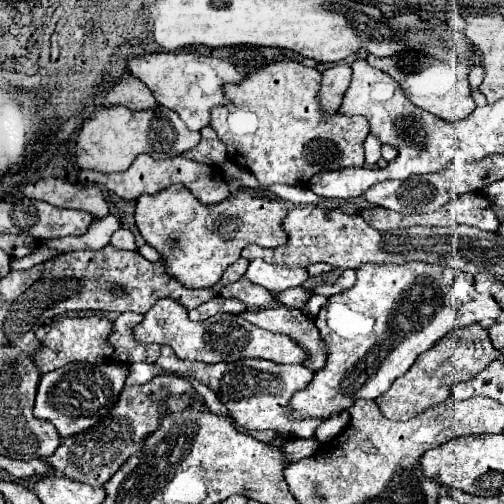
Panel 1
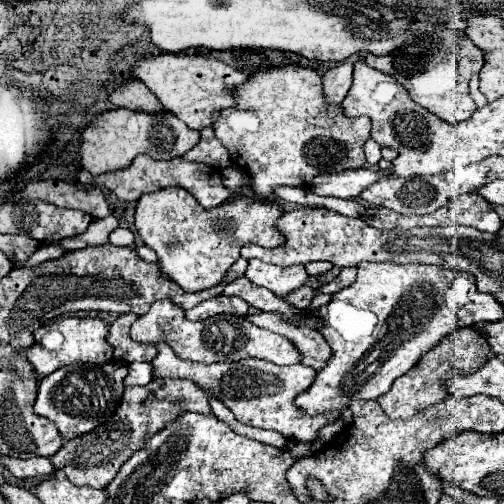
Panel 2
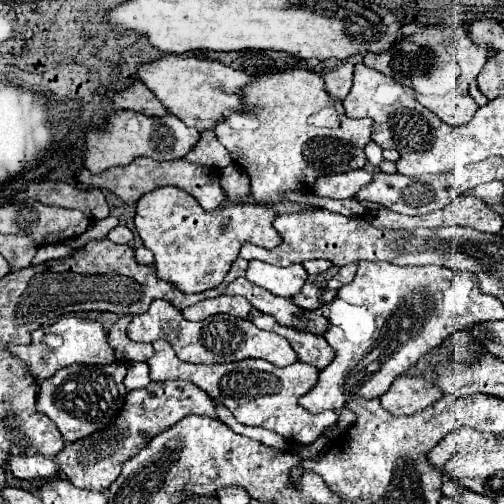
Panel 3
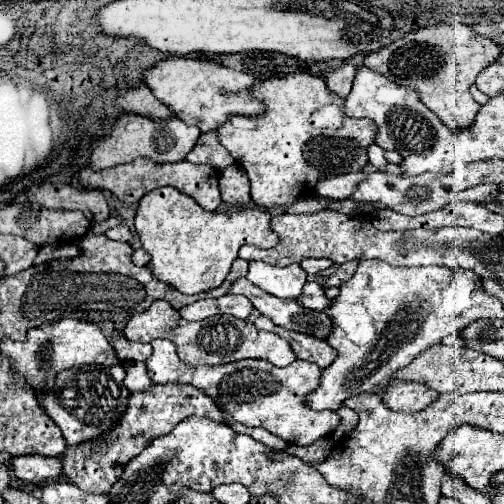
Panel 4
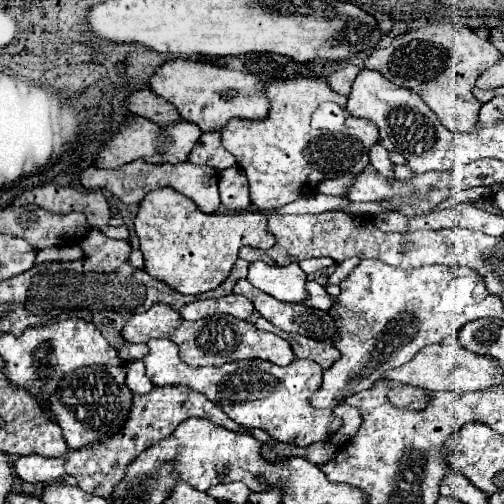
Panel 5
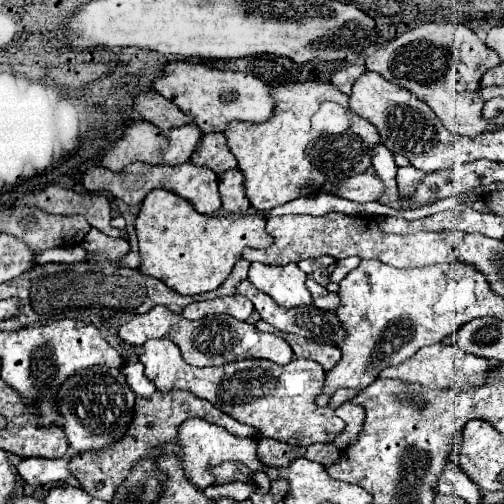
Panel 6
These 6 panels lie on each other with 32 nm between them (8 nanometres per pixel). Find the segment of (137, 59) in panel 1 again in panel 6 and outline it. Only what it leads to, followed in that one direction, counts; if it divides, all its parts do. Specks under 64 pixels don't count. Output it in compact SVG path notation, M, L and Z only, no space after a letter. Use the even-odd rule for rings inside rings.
M170 62L160 78L152 82L154 90L174 102L184 114L192 116L200 130L206 132L224 132L228 122L244 120L244 122L264 122L272 116L272 96L270 86L262 80L254 80L250 74L244 72L230 72L218 70L204 64L192 62Z

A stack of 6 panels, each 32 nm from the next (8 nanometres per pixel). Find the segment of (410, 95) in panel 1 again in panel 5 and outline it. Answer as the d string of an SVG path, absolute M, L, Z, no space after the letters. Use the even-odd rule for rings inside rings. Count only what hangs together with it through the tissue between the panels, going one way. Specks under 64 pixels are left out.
M428 24L374 50L364 60L364 66L380 72L398 86L414 90L446 128L454 132L472 132L478 124L478 112L482 106L472 96L472 88L480 72L498 60L500 52L494 44L488 38L480 38L472 28L462 24Z

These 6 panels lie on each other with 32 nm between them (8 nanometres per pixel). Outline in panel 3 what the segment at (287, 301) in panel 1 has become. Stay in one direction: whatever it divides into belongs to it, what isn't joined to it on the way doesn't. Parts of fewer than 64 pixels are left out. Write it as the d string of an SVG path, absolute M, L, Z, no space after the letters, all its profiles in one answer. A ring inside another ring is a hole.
M306 282L306 284L300 288L300 292L298 292L296 296L292 296L290 300L292 300L296 306L300 306L300 308L310 310L310 308L320 308L320 306L322 306L318 298L320 298L320 288L316 288L314 284Z

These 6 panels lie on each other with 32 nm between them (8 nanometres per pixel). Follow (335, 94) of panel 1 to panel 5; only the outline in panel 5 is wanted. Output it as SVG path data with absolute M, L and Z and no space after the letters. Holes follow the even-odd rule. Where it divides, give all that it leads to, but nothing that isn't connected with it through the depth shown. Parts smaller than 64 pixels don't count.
M346 66L342 70L336 70L334 74L328 76L328 86L334 90L334 92L340 92L344 96L350 94L350 88L352 88L352 82L356 78L356 74L360 72L358 66Z

